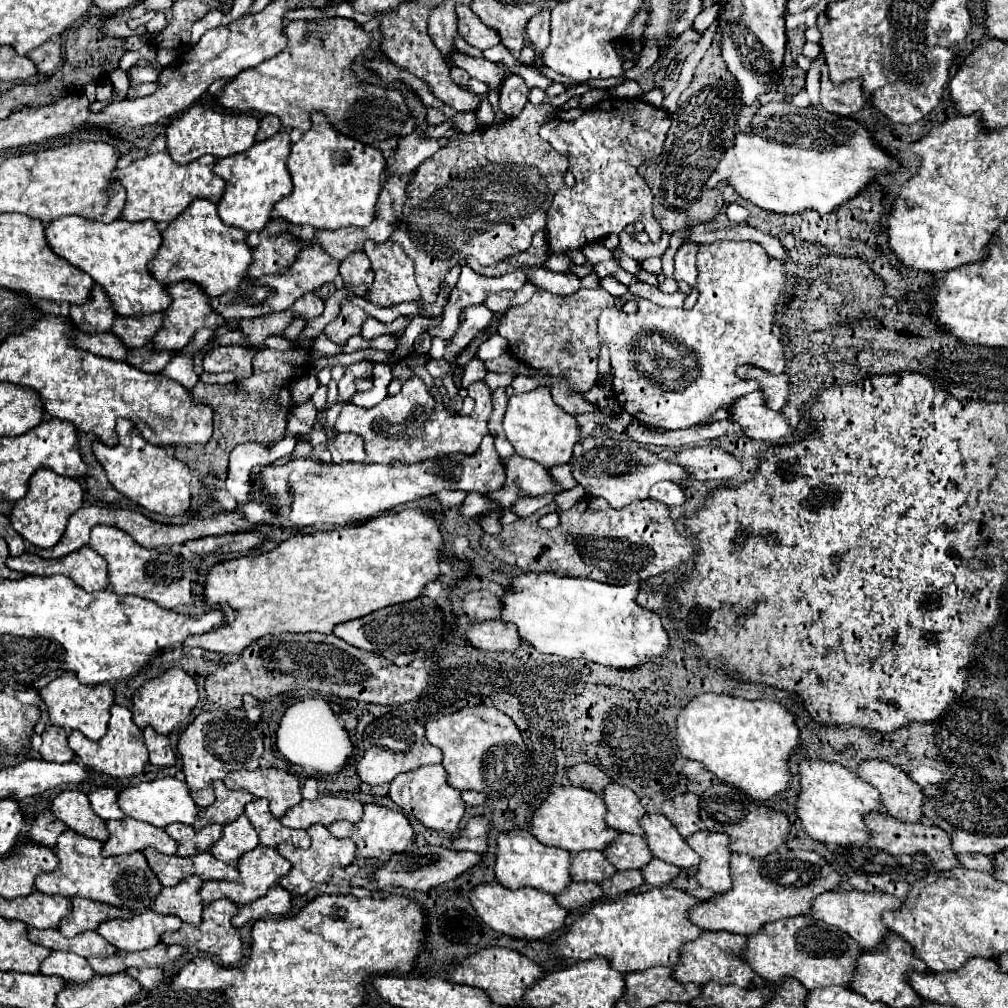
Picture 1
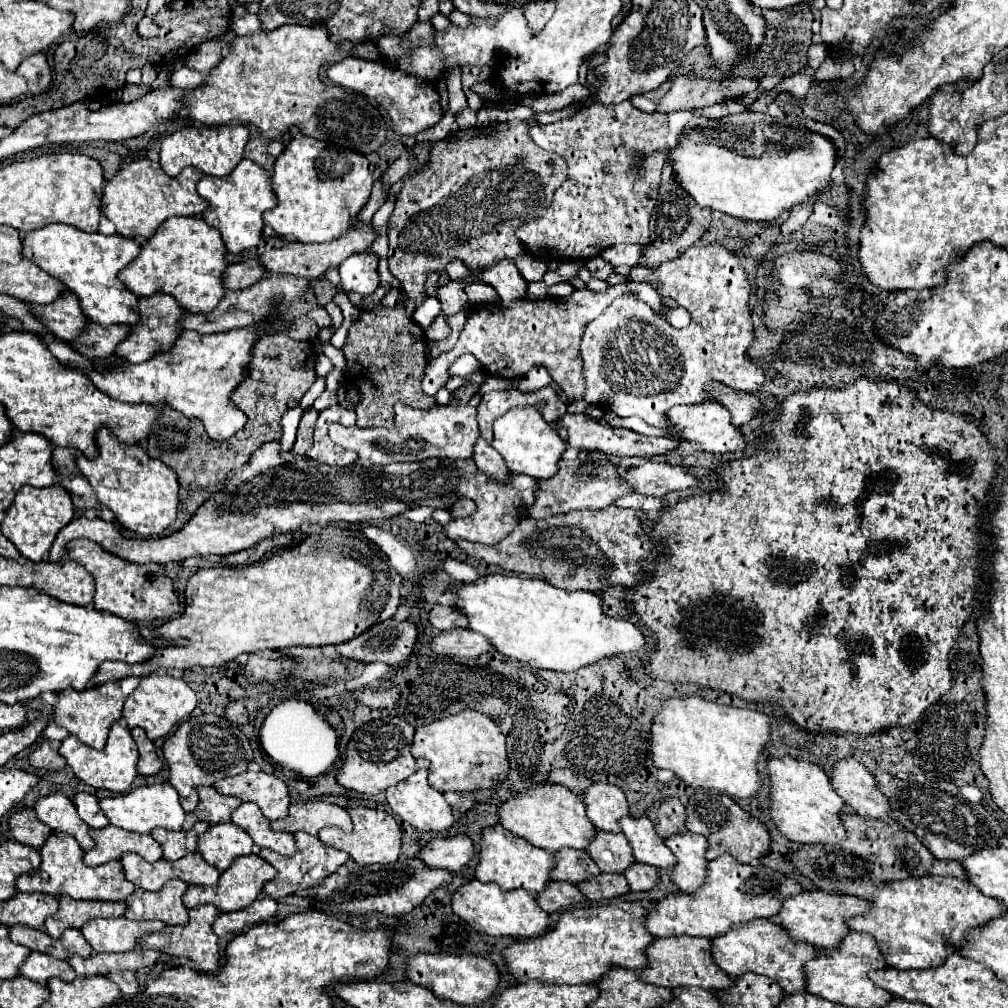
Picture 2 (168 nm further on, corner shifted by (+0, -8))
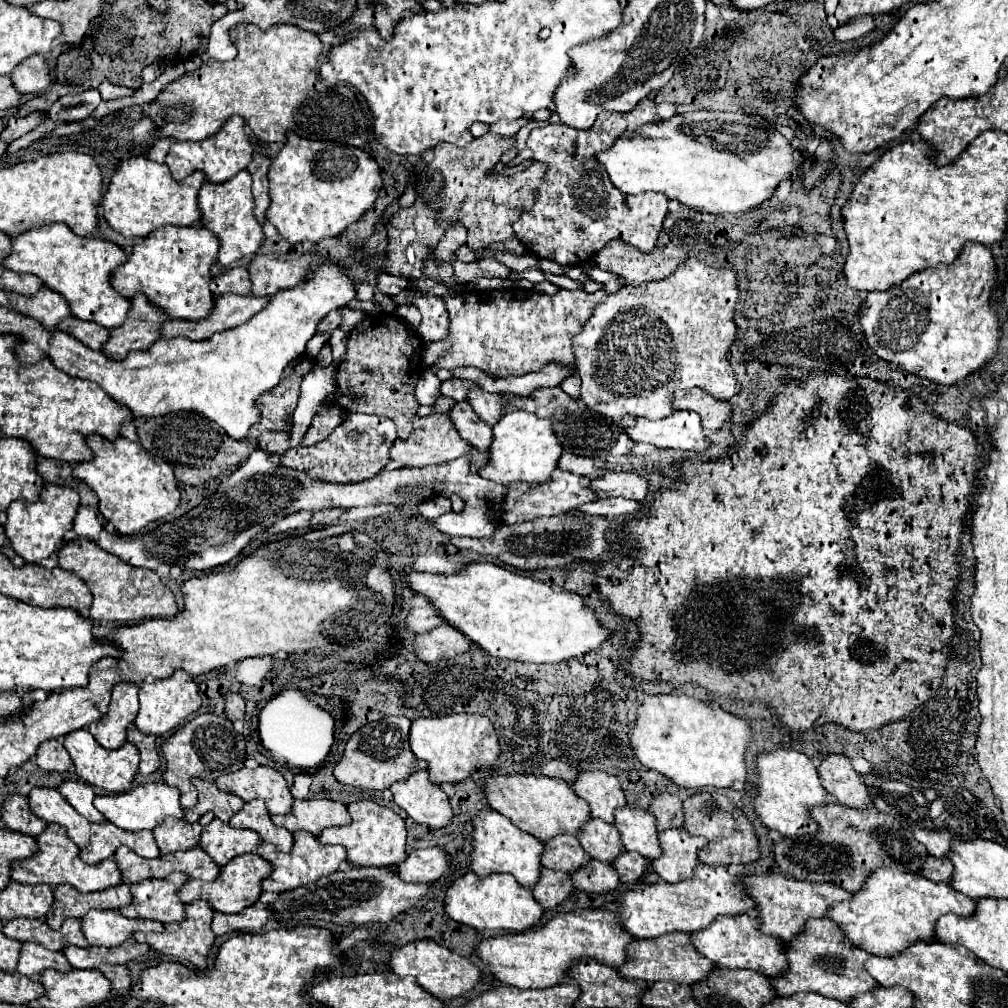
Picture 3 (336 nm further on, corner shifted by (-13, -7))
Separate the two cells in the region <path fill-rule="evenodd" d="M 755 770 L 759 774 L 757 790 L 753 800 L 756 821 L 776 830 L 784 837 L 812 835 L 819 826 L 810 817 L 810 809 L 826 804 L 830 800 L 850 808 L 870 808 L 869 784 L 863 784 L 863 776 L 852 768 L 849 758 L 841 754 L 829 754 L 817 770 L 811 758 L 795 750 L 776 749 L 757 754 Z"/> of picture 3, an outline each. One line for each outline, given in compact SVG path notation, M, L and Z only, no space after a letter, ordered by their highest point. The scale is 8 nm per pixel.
M776 749L757 754L755 770L759 774L753 800L756 821L776 830L784 837L812 835L819 826L810 817L810 809L831 800L821 784L821 779L811 758L795 750Z
M829 754L817 764L821 784L831 800L850 808L870 808L869 784L863 784L863 776L852 768L849 758L841 754Z

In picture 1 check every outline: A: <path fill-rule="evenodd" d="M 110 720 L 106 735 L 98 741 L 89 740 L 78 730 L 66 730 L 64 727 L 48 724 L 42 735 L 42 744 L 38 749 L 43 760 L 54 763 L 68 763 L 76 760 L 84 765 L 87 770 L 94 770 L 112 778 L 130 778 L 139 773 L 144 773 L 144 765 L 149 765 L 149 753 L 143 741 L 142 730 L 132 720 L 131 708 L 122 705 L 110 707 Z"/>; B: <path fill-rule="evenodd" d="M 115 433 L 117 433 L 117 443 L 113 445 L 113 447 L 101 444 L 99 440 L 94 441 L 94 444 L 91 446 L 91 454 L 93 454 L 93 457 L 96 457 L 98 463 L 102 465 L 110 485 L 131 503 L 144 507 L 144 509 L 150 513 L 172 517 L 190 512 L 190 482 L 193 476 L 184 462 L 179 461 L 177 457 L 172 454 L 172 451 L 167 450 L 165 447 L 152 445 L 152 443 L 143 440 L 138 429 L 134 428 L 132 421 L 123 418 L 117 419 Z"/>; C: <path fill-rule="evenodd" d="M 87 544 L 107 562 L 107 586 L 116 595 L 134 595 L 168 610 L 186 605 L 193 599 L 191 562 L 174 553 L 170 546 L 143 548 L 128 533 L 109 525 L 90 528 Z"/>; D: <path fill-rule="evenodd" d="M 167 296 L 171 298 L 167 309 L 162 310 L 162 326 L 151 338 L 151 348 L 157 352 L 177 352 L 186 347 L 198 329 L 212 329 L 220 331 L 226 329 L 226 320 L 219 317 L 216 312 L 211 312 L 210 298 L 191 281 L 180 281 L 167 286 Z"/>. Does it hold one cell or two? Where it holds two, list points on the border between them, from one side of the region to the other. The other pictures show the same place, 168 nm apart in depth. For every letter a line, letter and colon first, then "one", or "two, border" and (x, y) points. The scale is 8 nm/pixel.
A: two, border (70, 731), (67, 736), (67, 745), (74, 753), (76, 759)
B: one
C: one
D: one

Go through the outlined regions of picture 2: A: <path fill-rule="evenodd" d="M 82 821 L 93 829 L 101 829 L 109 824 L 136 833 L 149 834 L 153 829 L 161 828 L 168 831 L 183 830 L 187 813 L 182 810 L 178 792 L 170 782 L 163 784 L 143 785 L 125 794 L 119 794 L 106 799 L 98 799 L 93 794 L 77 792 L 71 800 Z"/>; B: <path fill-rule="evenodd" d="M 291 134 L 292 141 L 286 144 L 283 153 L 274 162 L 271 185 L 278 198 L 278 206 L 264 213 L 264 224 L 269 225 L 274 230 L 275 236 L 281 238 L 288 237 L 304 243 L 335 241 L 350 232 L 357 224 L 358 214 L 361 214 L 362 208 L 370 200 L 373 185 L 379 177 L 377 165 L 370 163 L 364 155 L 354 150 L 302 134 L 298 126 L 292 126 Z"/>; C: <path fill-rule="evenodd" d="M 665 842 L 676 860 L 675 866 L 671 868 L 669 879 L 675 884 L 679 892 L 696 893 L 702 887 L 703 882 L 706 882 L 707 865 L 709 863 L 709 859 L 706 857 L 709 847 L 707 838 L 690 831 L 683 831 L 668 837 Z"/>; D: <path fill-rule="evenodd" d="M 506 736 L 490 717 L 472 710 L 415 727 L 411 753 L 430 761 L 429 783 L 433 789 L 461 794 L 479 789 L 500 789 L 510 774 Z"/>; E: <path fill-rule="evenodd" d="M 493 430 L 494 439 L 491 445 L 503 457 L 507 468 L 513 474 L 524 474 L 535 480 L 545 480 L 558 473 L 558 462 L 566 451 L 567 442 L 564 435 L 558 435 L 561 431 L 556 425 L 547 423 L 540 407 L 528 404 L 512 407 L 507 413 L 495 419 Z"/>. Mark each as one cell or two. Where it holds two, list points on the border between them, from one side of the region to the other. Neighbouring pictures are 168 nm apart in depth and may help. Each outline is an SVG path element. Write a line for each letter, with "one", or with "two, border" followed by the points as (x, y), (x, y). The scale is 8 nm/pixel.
A: two, border (99, 799), (98, 806), (110, 823)
B: one
C: one
D: one
E: one

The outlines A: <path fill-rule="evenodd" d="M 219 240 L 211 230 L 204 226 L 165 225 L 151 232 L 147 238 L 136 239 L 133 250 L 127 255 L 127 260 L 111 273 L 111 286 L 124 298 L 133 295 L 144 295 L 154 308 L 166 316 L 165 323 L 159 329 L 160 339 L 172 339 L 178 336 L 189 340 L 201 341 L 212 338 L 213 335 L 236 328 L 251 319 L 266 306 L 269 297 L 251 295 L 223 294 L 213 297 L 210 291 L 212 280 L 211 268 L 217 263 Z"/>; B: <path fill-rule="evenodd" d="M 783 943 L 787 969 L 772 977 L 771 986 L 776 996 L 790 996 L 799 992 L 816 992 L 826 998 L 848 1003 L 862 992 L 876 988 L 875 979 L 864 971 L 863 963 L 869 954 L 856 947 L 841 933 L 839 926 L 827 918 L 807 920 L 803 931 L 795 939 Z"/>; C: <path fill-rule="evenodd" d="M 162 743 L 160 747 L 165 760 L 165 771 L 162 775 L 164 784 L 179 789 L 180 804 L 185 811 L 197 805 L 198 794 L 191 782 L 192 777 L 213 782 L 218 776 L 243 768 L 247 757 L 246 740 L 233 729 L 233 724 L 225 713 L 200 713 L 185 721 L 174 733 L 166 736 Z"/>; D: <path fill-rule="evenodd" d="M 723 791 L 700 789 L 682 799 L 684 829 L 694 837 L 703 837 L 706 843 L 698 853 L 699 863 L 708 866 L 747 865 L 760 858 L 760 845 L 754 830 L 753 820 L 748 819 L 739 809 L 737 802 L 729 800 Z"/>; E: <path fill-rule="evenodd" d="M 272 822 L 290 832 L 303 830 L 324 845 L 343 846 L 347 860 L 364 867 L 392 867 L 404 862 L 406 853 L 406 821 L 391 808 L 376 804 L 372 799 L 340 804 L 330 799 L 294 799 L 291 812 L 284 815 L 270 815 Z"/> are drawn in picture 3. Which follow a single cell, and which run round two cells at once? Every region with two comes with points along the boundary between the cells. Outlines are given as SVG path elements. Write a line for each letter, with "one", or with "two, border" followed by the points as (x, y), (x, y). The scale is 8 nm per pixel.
A: two, border (214, 297), (213, 308), (208, 315), (201, 319), (166, 319)
B: one
C: one
D: one
E: two, border (346, 805), (350, 821), (345, 825), (326, 827), (316, 836)

